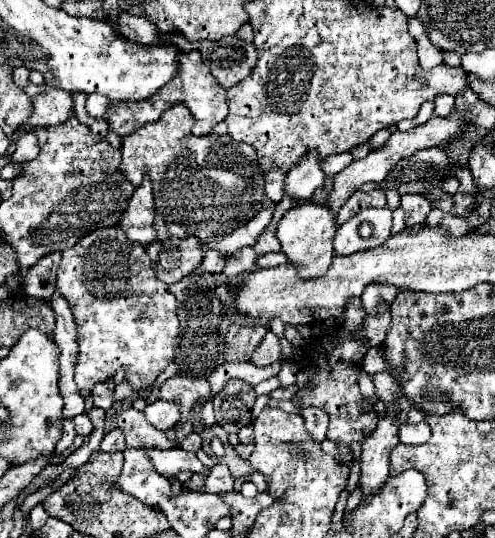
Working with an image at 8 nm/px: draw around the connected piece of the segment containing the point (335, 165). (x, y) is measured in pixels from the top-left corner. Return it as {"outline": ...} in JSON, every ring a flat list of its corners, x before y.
{"outline":[[345,152,345,154,335,154,335,156,329,156,321,162,321,170,327,174,327,176,335,176,339,170,343,170,349,162,353,162,353,156,351,152]]}

